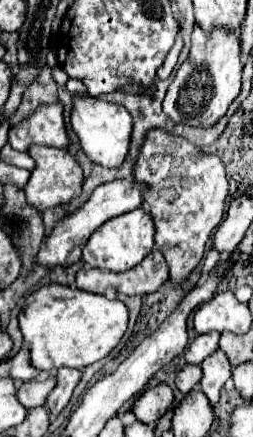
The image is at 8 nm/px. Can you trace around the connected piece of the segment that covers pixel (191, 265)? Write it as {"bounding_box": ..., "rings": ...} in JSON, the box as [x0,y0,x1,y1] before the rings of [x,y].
{"bounding_box":[133,129,227,285],"rings":[[[155,129],[141,147],[133,175],[137,181],[149,185],[143,209],[153,217],[157,229],[155,249],[167,261],[169,281],[173,285],[183,285],[203,259],[205,243],[223,217],[227,197],[225,167],[219,157],[201,153],[187,139]]]}

